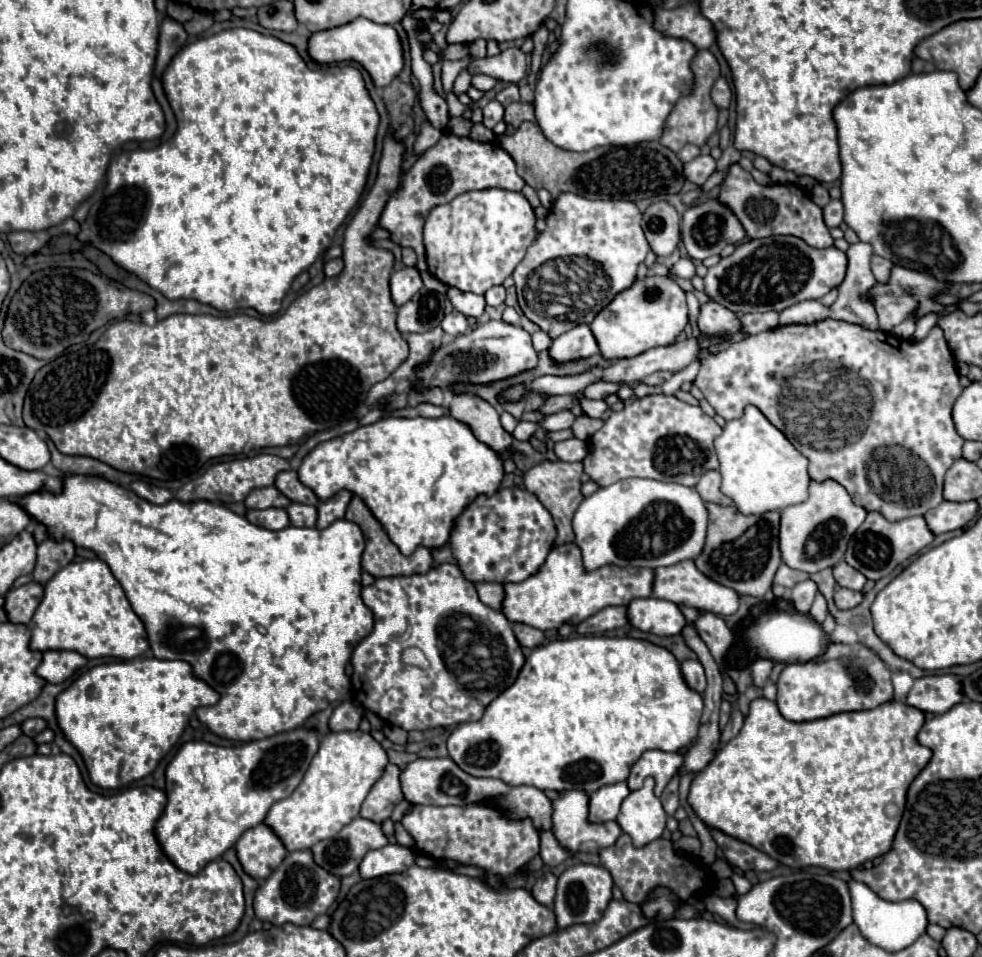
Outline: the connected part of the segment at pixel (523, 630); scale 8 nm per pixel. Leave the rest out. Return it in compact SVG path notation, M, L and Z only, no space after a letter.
M514 624L514 634L516 634L520 646L526 646L526 648L536 648L544 640L542 630L536 630L526 624Z

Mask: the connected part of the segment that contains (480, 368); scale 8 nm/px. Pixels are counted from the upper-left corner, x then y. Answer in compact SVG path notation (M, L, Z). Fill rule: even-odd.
M488 320L474 328L468 334L456 336L452 342L438 346L434 354L422 366L414 368L416 382L412 386L414 392L430 390L430 388L450 388L458 382L462 384L490 384L496 380L508 380L516 374L528 372L536 368L538 354L532 348L530 334L520 326L510 326L504 320Z

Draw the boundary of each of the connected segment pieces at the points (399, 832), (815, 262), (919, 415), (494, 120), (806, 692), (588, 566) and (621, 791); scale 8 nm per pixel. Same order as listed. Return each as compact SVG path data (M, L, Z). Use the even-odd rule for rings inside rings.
M400 821L394 822L394 828L397 843L404 847L410 848L410 846L414 844L414 841L412 840L412 837L408 834L408 832L404 829L402 823Z
M768 236L760 240L750 240L736 246L734 254L722 258L716 266L708 268L704 278L704 292L718 304L726 306L732 312L782 312L784 308L812 298L822 298L830 288L838 286L846 274L846 254L832 248L810 248L804 240L796 236Z
M822 320L822 322L814 322L814 324L778 326L774 330L760 332L760 334L748 336L740 342L734 342L726 350L702 360L700 372L694 380L694 384L704 392L710 406L724 420L740 418L742 410L748 404L756 406L810 460L808 472L810 472L812 480L816 480L816 482L826 482L826 480L840 482L848 490L848 494L850 494L850 498L856 506L862 506L866 512L880 512L890 522L910 518L910 516L918 516L918 514L928 512L930 508L936 508L944 500L942 498L942 484L944 484L946 470L958 458L962 458L964 440L958 436L958 432L954 428L954 422L952 422L952 406L954 406L956 398L960 396L962 386L960 386L958 372L956 372L954 356L952 356L948 344L944 340L944 334L938 326L934 326L922 342L914 342L914 344L910 340L896 338L894 334L880 332L880 330L872 332L872 330L866 330L858 324L850 324L850 322L842 322L842 320ZM870 388L872 388L872 424L870 424Z
M490 100L490 102L484 106L484 120L482 120L482 124L492 130L492 128L502 120L502 116L504 116L502 104L496 102L496 100Z
M830 642L820 658L786 664L778 682L776 704L780 714L792 722L818 720L840 712L870 710L892 700L890 668L864 644Z
M626 478L606 488L600 488L590 498L584 498L574 514L572 528L576 534L574 544L582 552L584 570L594 572L602 566L620 566L620 568L638 566L654 570L658 566L670 566L682 560L692 560L704 548L706 524L708 524L708 512L704 500L698 496L694 488L648 478Z
M616 782L610 786L602 786L594 794L590 794L590 812L588 822L602 824L608 820L616 820L620 812L622 800L630 794L626 782Z

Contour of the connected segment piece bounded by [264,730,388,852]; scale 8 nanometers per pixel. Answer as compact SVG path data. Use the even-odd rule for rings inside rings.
M330 732L322 738L316 756L310 762L298 788L284 800L276 802L266 814L266 826L282 838L288 852L308 850L316 842L336 836L342 826L352 822L370 792L372 784L382 776L388 764L384 748L366 732Z

